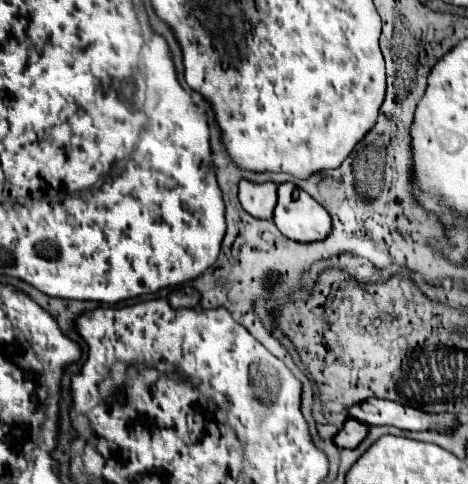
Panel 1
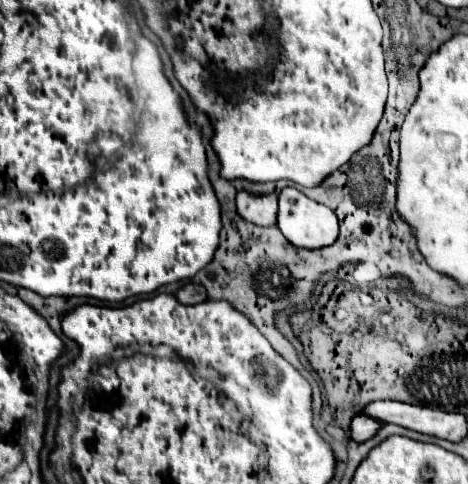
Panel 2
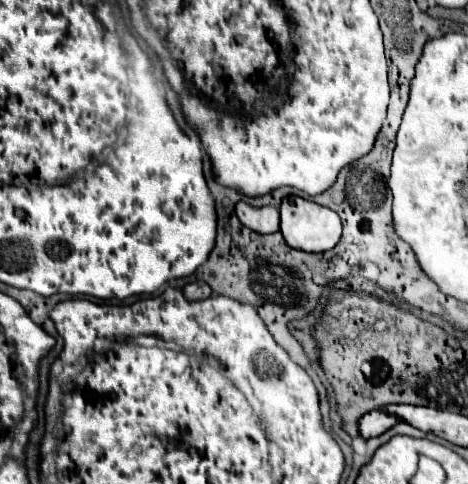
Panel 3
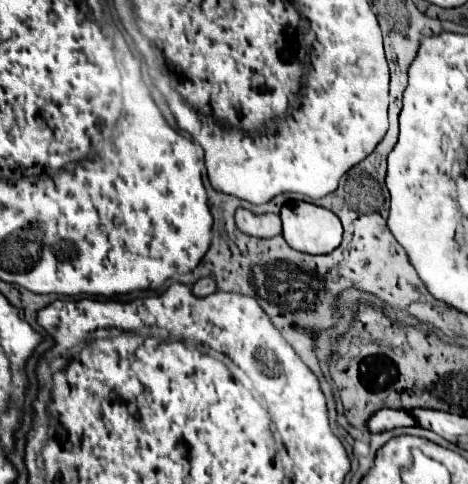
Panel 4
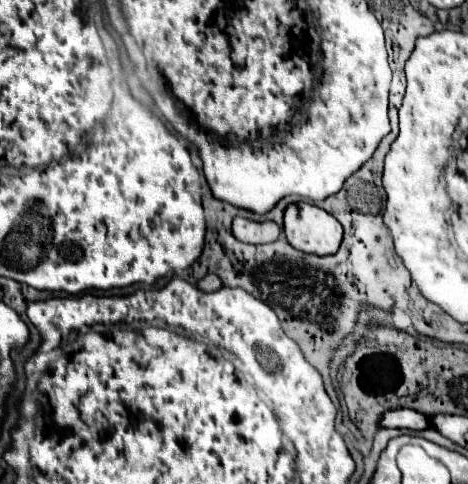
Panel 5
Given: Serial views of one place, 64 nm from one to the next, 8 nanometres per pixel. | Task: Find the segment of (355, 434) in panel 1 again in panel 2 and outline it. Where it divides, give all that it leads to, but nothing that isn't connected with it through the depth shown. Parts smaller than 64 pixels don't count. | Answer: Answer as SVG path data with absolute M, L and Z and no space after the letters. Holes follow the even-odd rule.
M358 414L358 416L352 418L350 430L348 430L348 440L356 442L356 444L362 444L368 438L372 438L378 428L380 428L378 420L372 420L372 418L364 416L364 414Z

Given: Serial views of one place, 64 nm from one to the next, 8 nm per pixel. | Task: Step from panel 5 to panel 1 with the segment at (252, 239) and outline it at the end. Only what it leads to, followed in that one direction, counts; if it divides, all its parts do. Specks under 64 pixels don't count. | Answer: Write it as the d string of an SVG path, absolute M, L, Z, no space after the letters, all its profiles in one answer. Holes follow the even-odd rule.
M240 180L240 204L246 212L256 218L270 218L276 206L276 184L274 182L252 182Z

